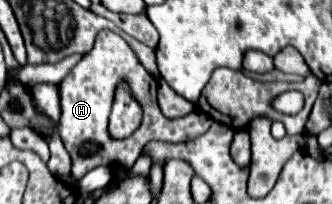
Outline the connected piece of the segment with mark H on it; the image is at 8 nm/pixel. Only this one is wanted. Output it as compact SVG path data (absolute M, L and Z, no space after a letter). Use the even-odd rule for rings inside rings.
M112 30L98 32L94 48L82 56L82 60L70 70L70 74L58 84L60 94L60 120L58 120L58 134L72 158L72 176L80 180L86 172L102 164L124 164L132 168L136 158L142 154L142 148L150 140L166 140L166 142L184 142L204 134L212 118L202 110L194 110L190 114L168 119L158 108L156 100L158 84L156 80L144 70L138 62L130 46ZM120 82L130 86L130 92L136 96L138 104L142 106L142 124L140 128L128 136L126 140L114 140L108 134L108 116L112 108L112 100Z

